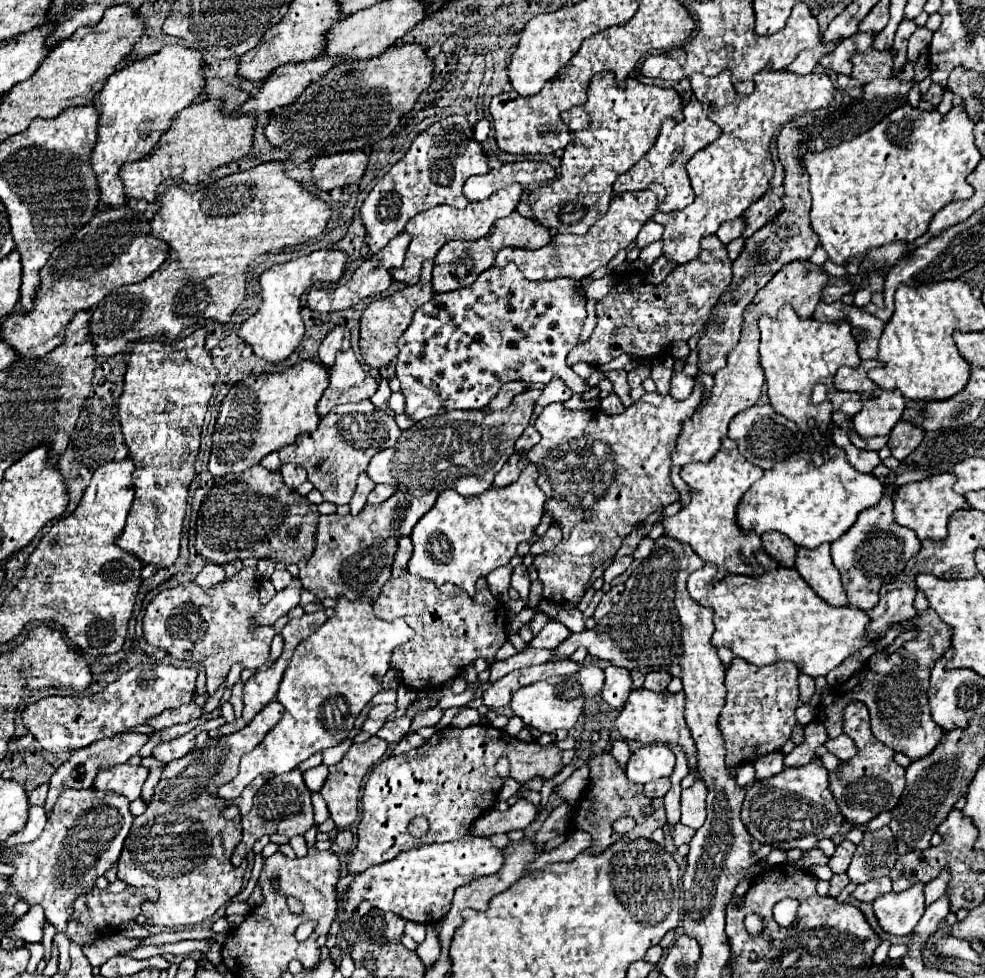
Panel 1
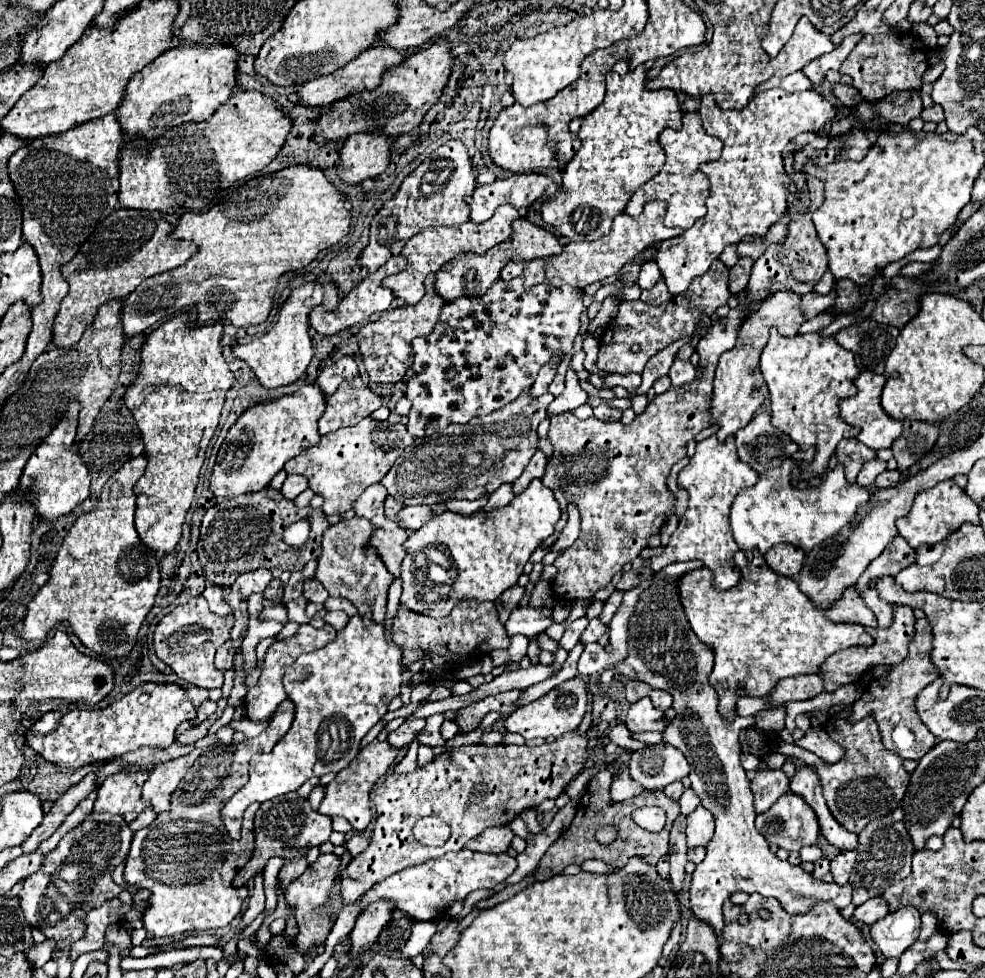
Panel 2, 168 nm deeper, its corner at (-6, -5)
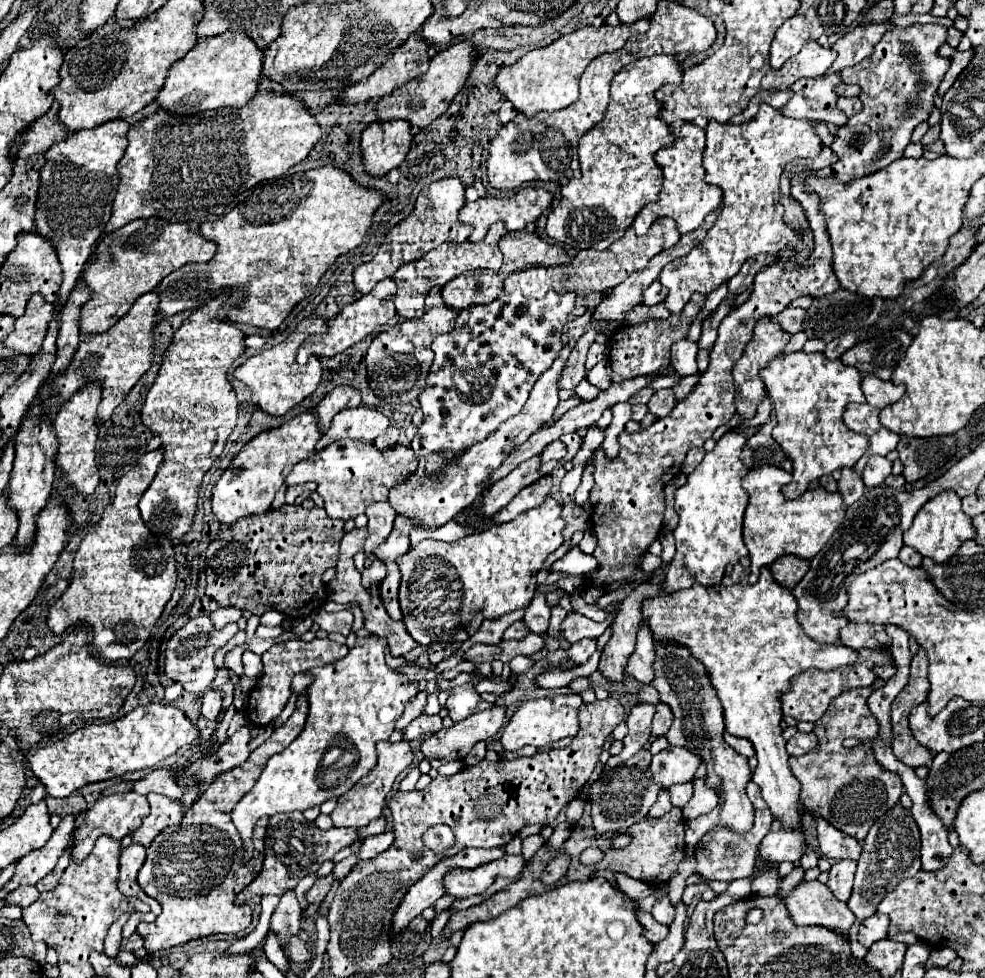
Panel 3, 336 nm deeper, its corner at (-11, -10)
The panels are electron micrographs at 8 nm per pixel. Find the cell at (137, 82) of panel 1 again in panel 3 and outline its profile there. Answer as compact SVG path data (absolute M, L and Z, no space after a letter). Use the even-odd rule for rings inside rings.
M227 30L211 38L201 38L183 60L171 66L165 86L157 96L159 108L173 110L175 114L195 114L223 106L243 106L257 94L261 66L263 50L245 32Z

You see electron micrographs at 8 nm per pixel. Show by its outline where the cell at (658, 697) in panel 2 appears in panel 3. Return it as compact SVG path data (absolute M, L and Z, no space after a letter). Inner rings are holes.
M657 704L657 712L655 712L655 718L653 718L653 736L665 736L669 726L673 722L673 714L671 710L665 706L665 704Z

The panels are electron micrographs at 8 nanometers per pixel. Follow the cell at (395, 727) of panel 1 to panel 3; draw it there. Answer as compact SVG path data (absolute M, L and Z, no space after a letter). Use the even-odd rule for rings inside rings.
M421 714L419 718L415 718L407 728L405 728L405 740L417 740L425 734L435 734L443 728L441 716L429 716L429 714Z

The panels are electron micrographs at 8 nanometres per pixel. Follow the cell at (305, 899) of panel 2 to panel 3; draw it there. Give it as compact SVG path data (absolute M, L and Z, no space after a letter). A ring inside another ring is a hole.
M329 874L327 878L319 878L319 880L313 884L313 888L307 892L307 902L309 902L309 904L321 902L321 900L327 896L327 892L331 890L331 882L333 882L333 876L331 876L331 874Z

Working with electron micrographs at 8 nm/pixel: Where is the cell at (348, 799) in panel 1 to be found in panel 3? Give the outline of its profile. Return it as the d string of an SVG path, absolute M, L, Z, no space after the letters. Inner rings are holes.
M401 740L397 744L379 742L377 744L377 754L379 754L379 762L377 762L375 770L371 774L367 774L363 780L359 780L359 784L355 784L355 788L351 788L347 794L339 796L337 808L331 814L331 820L333 820L335 828L345 828L345 826L361 828L361 826L367 826L371 820L379 818L379 814L387 806L387 796L393 790L393 784L395 784L397 776L403 770L407 770L411 766L411 762L413 762L411 744L407 740Z

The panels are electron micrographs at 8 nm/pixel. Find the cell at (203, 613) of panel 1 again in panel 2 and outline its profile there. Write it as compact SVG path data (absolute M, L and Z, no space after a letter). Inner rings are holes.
M202 595L190 599L184 605L174 607L172 613L164 615L162 621L154 629L154 649L156 655L172 667L172 671L186 679L192 685L220 689L222 687L222 671L214 665L214 655L220 645L230 639L230 631L234 625L234 615L220 617L208 609L208 603Z

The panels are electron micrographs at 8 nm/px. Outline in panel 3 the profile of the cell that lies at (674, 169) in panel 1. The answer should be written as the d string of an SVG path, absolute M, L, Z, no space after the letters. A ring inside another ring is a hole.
M677 122L671 126L671 134L675 142L655 154L655 162L663 170L663 186L659 192L659 200L639 212L633 222L633 228L639 236L643 236L649 226L663 216L669 216L677 222L677 230L681 234L697 230L705 216L713 212L721 204L721 190L717 186L709 186L705 182L705 168L703 168L703 148L705 148L705 130L691 124L691 122Z

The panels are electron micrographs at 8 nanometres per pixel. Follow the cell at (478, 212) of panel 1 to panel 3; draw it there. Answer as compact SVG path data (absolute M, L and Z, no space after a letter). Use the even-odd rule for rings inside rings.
M495 222L487 236L473 244L473 242L463 242L463 244L441 244L439 248L431 250L423 260L415 260L411 264L405 264L403 268L399 268L393 276L395 284L397 284L397 294L393 296L393 302L395 302L395 308L397 308L397 314L407 318L407 320L413 320L413 318L421 318L423 312L425 312L425 296L429 294L429 290L433 286L445 286L449 280L461 276L461 274L467 274L471 270L499 270L503 266L503 254L499 252L499 238L505 234L505 228L503 224Z

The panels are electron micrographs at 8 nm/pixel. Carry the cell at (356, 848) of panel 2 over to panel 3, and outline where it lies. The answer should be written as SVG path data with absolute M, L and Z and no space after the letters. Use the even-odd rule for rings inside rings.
M383 832L379 836L369 836L361 842L361 848L359 848L359 856L361 860L371 860L375 858L377 854L385 852L395 840L395 834L393 832Z

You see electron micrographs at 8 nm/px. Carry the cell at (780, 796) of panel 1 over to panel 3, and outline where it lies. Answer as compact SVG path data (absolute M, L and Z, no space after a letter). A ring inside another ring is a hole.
M769 832L761 846L759 846L759 858L767 860L769 864L779 864L779 862L797 862L801 852L805 848L805 836L803 832Z

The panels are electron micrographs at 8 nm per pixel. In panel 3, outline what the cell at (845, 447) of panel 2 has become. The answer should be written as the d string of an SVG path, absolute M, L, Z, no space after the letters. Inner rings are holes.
M845 468L841 472L839 494L843 496L845 506L851 506L855 500L859 500L859 496L863 496L863 480L851 468Z

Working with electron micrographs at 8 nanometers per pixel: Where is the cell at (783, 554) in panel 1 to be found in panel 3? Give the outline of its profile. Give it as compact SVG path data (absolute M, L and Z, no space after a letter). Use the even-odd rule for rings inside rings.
M781 556L779 560L775 560L775 564L771 564L771 574L775 582L779 582L789 590L795 588L795 584L807 574L807 570L809 570L809 562L799 560L797 556Z

